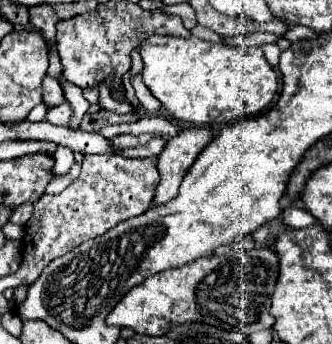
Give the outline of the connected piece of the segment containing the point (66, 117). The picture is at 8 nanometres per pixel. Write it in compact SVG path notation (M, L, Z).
M62 103L54 109L48 109L48 113L46 113L46 121L50 121L52 125L66 127L70 123L70 119L72 119L72 109L68 103Z

